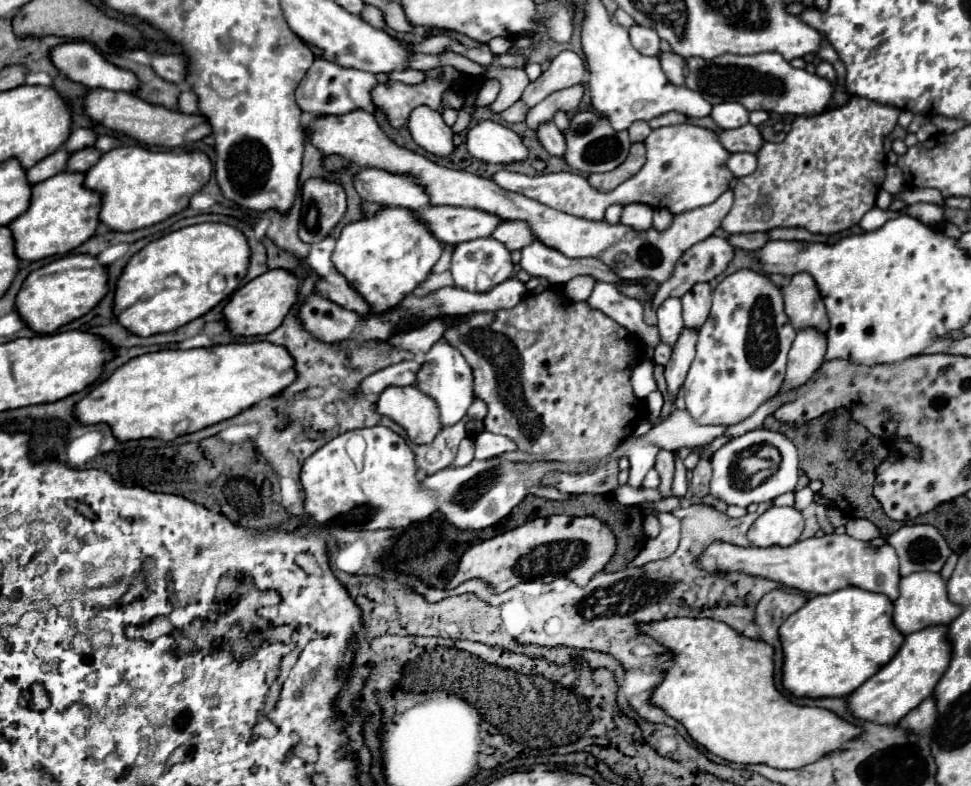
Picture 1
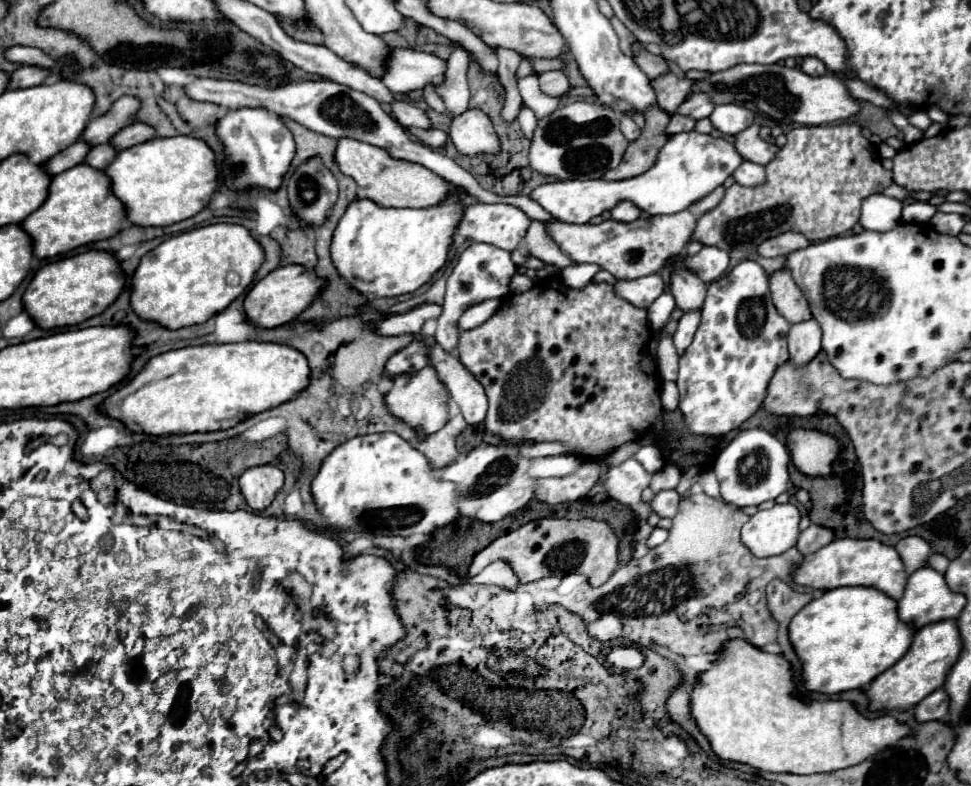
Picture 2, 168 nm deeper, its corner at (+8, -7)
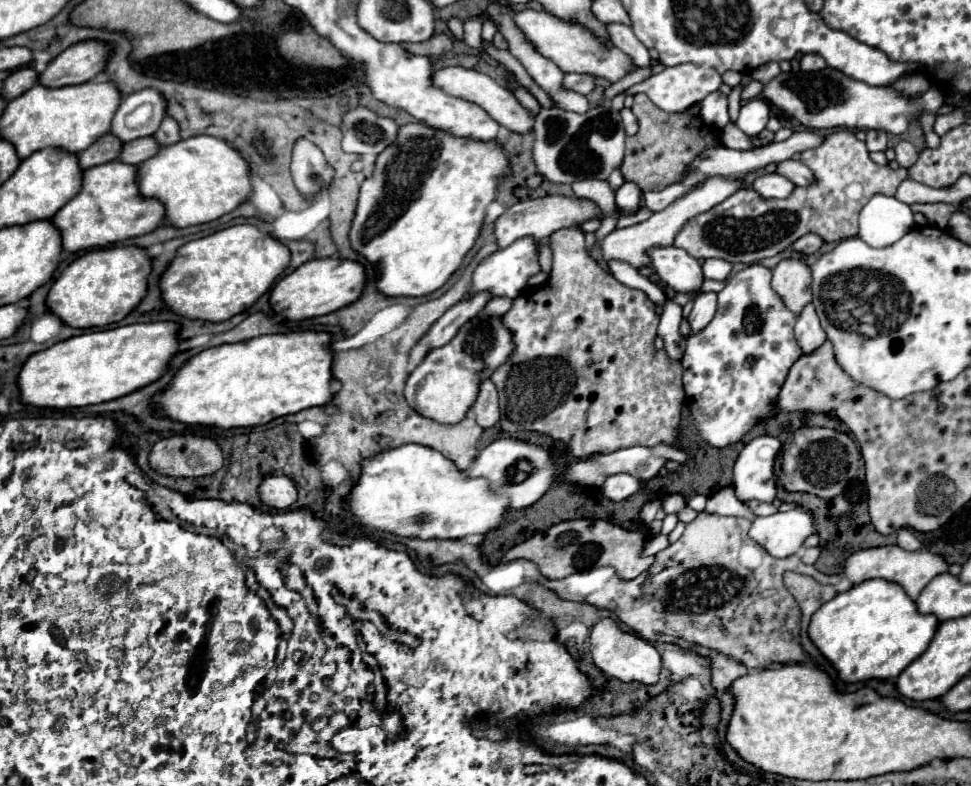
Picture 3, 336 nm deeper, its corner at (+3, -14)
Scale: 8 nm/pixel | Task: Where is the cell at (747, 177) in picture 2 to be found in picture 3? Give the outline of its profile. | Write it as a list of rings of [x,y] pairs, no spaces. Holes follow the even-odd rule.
[[[766,174],[756,178],[752,188],[762,196],[762,198],[788,198],[792,190],[796,188],[794,182],[784,178],[782,174]]]

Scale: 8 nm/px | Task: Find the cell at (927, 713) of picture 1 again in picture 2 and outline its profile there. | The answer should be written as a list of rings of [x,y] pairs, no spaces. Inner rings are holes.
[[[943,689],[933,691],[927,695],[917,707],[915,707],[915,721],[925,723],[925,721],[941,721],[947,715],[949,699]]]

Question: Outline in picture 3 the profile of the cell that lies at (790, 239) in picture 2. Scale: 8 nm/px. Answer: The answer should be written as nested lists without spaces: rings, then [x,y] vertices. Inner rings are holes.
[[[806,234],[800,240],[796,240],[792,244],[792,248],[798,250],[798,252],[802,252],[802,254],[814,254],[814,252],[818,252],[818,248],[822,244],[824,244],[824,240],[818,234]]]

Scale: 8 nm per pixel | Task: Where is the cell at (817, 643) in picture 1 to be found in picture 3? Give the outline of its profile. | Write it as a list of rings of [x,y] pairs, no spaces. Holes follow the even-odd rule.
[[[874,578],[826,602],[812,616],[808,634],[844,682],[862,682],[870,678],[896,678],[928,648],[938,624],[934,614],[920,614],[916,610],[916,602],[908,598],[900,584]]]

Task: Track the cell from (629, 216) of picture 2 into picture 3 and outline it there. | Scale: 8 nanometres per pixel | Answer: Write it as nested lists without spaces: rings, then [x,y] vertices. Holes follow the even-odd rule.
[[[624,182],[618,190],[616,190],[616,204],[620,206],[620,210],[624,214],[632,214],[636,212],[636,208],[640,206],[640,188],[636,182]]]

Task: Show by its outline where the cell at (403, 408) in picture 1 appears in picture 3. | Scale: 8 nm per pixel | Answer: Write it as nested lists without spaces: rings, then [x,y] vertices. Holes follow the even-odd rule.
[[[476,316],[466,322],[458,334],[444,346],[434,348],[414,368],[406,380],[406,402],[426,418],[444,424],[458,424],[470,406],[476,402],[480,382],[490,378],[514,352],[512,332],[504,326],[500,316]]]

